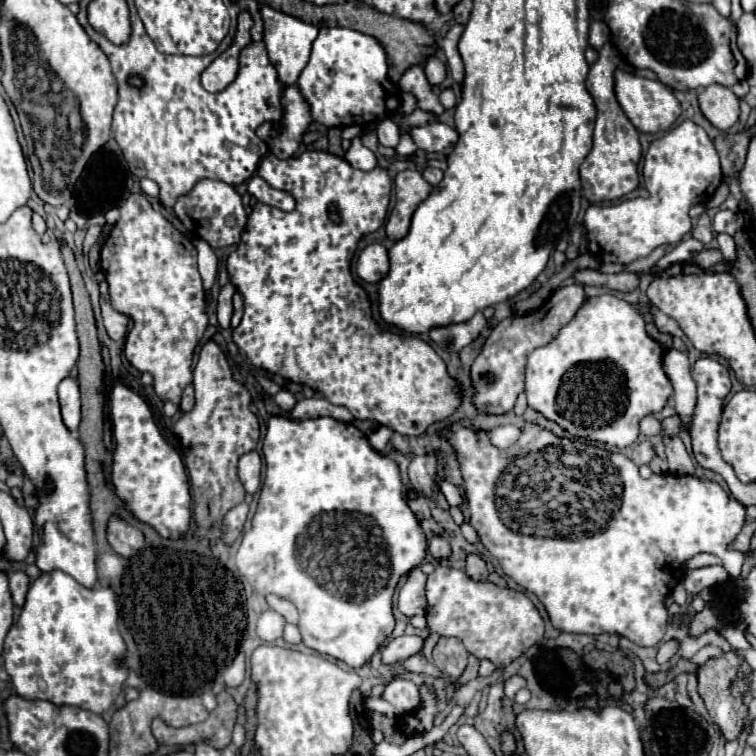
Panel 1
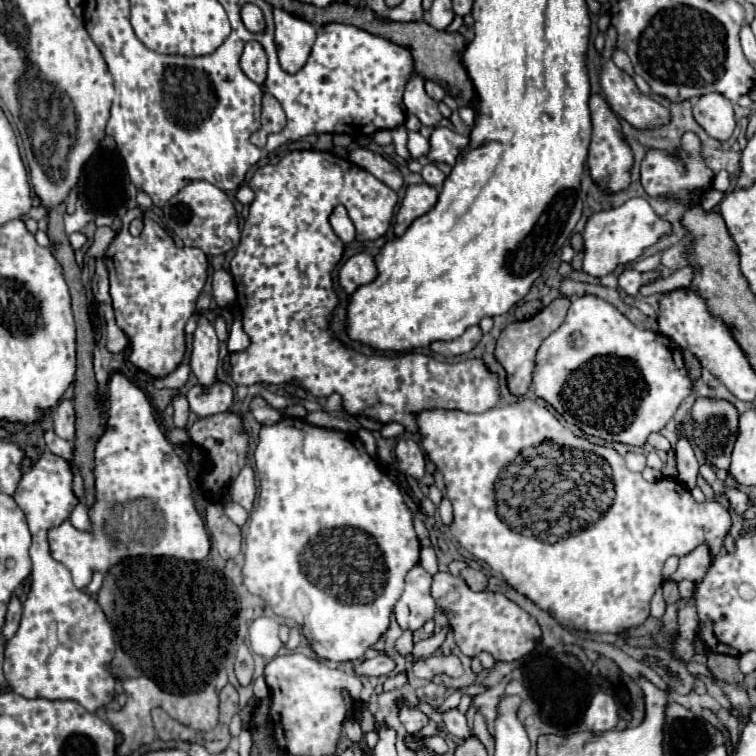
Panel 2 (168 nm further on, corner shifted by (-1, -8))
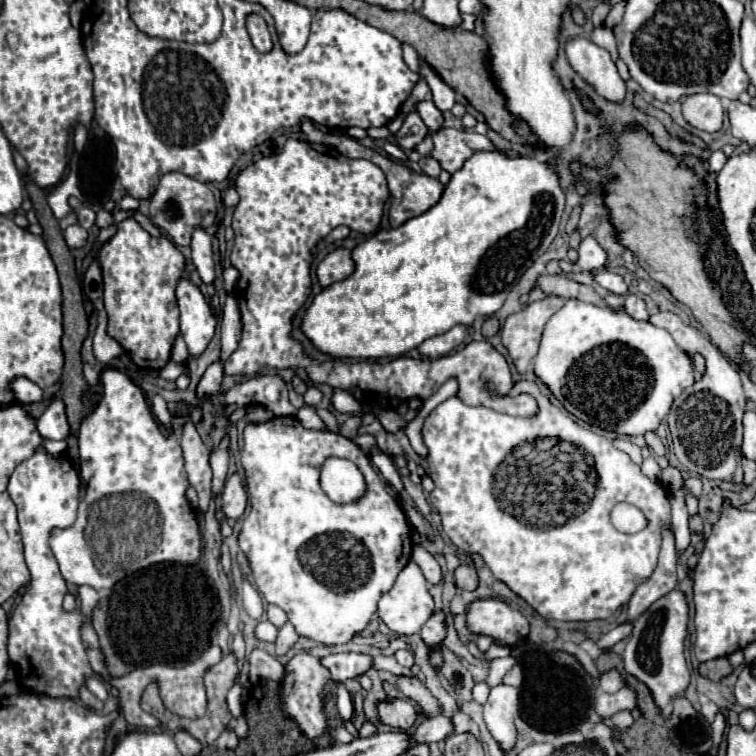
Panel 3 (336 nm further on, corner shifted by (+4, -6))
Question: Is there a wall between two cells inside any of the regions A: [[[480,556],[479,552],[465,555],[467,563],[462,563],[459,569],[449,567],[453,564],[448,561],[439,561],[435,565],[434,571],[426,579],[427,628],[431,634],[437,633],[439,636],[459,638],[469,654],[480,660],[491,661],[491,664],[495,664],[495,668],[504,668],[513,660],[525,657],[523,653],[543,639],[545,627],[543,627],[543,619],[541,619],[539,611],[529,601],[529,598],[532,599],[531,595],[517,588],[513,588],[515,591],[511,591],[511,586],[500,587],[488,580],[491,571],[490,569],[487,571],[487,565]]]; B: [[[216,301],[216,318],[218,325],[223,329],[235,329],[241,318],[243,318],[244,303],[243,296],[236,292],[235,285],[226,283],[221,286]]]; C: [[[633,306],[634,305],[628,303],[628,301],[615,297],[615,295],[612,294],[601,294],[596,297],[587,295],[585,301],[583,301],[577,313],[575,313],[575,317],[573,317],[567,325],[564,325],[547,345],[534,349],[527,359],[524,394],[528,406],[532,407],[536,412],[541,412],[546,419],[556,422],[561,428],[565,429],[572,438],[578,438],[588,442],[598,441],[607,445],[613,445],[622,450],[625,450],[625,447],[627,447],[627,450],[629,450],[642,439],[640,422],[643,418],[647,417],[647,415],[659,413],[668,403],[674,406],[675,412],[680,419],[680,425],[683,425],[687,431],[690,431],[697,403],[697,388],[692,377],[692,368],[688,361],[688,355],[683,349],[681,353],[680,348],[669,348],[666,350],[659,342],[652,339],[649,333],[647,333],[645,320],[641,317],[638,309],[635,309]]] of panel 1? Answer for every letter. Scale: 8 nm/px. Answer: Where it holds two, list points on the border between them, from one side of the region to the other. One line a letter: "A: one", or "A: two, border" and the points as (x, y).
A: two, border (462, 565), (463, 569), (473, 579), (487, 580)
B: two, border (235, 291), (231, 298), (232, 313), (229, 321), (230, 327)
C: two, border (666, 350), (662, 364), (673, 387), (671, 402)

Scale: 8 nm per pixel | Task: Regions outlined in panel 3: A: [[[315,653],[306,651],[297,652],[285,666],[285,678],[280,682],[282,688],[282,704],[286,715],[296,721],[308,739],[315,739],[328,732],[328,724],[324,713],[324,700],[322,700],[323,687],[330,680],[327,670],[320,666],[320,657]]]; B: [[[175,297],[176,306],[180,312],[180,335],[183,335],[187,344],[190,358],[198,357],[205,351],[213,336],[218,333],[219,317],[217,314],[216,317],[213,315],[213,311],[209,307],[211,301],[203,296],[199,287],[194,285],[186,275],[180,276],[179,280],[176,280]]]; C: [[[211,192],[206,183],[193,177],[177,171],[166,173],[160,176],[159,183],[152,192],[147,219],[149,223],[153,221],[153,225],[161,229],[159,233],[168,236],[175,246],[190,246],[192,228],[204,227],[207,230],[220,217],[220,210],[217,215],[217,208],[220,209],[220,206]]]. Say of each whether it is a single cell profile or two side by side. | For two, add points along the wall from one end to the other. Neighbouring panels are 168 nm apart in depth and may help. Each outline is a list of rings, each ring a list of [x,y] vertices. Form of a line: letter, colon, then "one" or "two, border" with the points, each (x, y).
A: one
B: one
C: one

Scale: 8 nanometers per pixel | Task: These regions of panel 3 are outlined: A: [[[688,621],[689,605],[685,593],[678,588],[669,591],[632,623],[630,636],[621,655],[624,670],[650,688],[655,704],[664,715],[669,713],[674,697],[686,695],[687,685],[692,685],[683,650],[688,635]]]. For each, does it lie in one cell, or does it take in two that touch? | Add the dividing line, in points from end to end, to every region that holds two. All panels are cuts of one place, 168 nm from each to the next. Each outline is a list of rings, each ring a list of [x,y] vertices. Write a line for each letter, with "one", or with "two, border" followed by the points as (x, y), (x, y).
A: one

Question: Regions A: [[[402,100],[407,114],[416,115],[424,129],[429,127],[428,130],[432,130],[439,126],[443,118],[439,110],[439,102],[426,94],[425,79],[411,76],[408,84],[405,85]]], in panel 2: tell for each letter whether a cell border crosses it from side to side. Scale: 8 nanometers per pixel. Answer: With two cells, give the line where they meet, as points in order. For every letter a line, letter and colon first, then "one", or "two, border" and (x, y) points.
A: one

